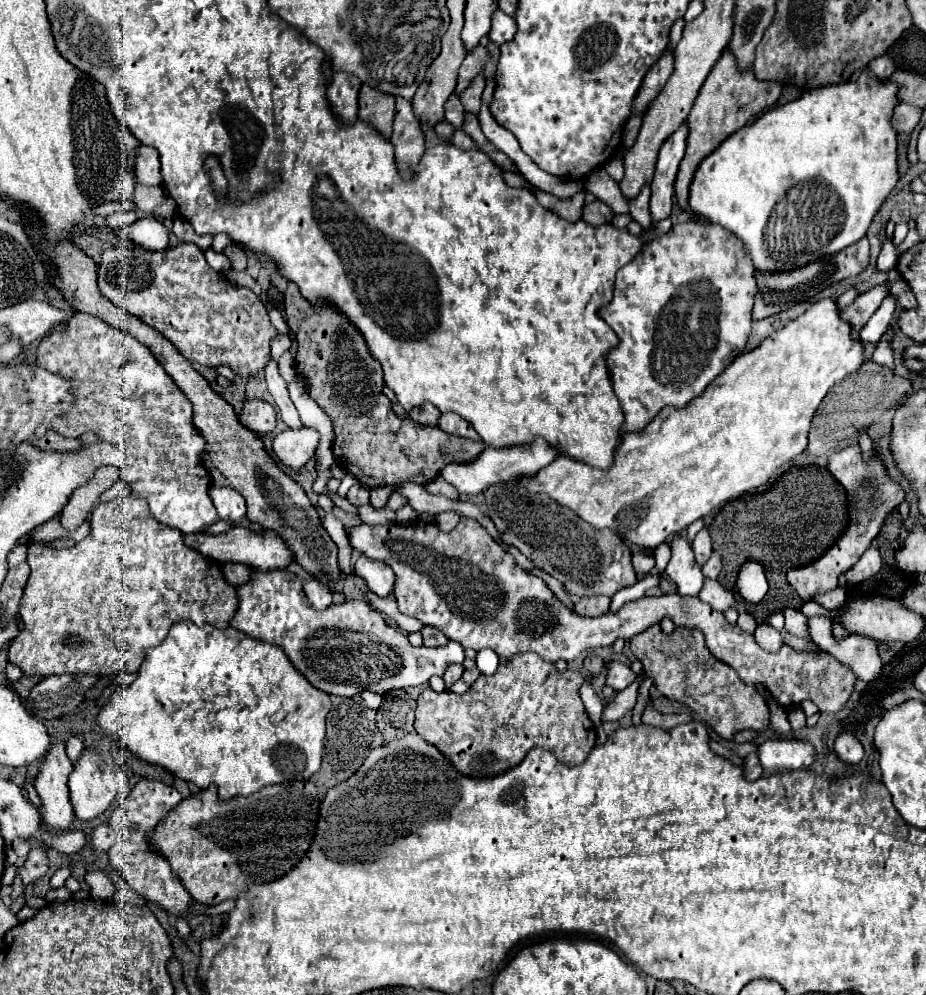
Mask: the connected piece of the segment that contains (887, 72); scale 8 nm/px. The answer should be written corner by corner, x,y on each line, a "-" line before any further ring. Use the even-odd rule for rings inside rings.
888,55
871,60
867,67
873,75
879,75
879,79
889,78
896,70
893,60

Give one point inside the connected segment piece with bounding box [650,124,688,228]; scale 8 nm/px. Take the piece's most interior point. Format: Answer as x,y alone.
671,153

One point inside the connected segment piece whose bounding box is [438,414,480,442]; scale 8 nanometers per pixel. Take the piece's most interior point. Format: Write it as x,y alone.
455,425

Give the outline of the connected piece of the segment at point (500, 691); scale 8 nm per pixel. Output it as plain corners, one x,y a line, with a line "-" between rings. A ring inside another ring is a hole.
524,654
516,656
516,660
508,664
500,664
492,676
480,676
468,692
464,694
446,694
434,692
432,688
424,688
418,696
416,706
416,732
432,746
440,750
440,754
464,776
470,778
492,778
500,776
506,770
518,766
528,750
540,746
556,756
558,762
566,766
578,766
586,760
590,750
594,748
596,732
590,718
584,712
582,700
578,698
578,686
584,682
584,676
574,670
556,672
554,664
544,664
538,656

